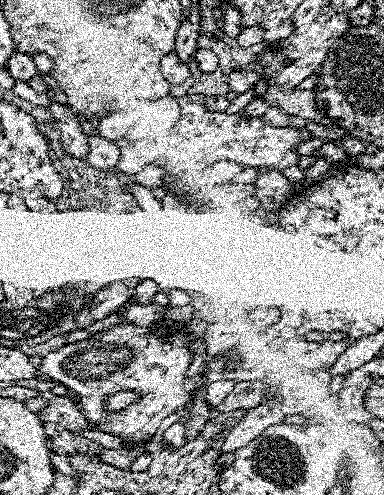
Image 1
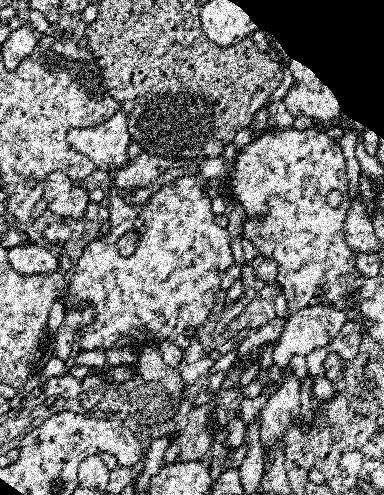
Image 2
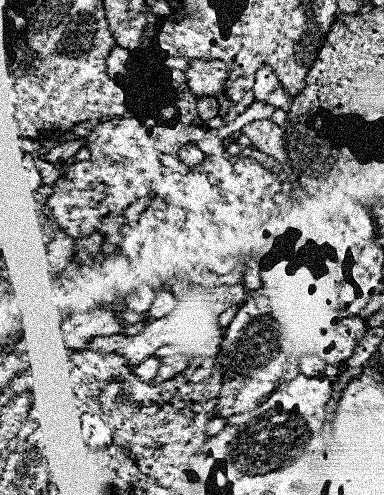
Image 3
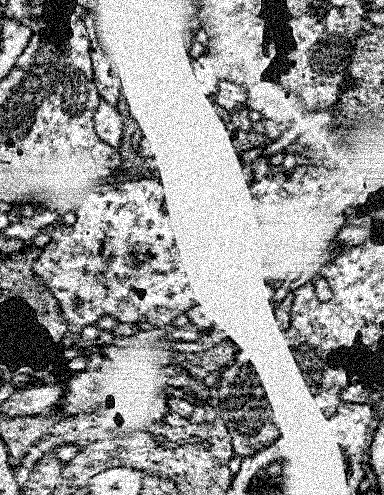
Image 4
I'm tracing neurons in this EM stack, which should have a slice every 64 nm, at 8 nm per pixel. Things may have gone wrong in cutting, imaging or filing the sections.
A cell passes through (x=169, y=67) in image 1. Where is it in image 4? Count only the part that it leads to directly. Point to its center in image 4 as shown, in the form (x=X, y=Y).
(x=108, y=123)

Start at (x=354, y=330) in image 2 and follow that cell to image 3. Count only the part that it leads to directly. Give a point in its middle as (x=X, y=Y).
(x=200, y=369)

